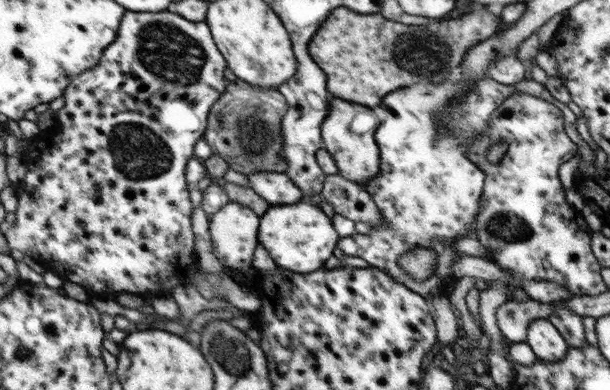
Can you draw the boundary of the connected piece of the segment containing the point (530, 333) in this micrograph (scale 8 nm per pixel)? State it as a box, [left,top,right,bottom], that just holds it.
[525,318,568,362]

